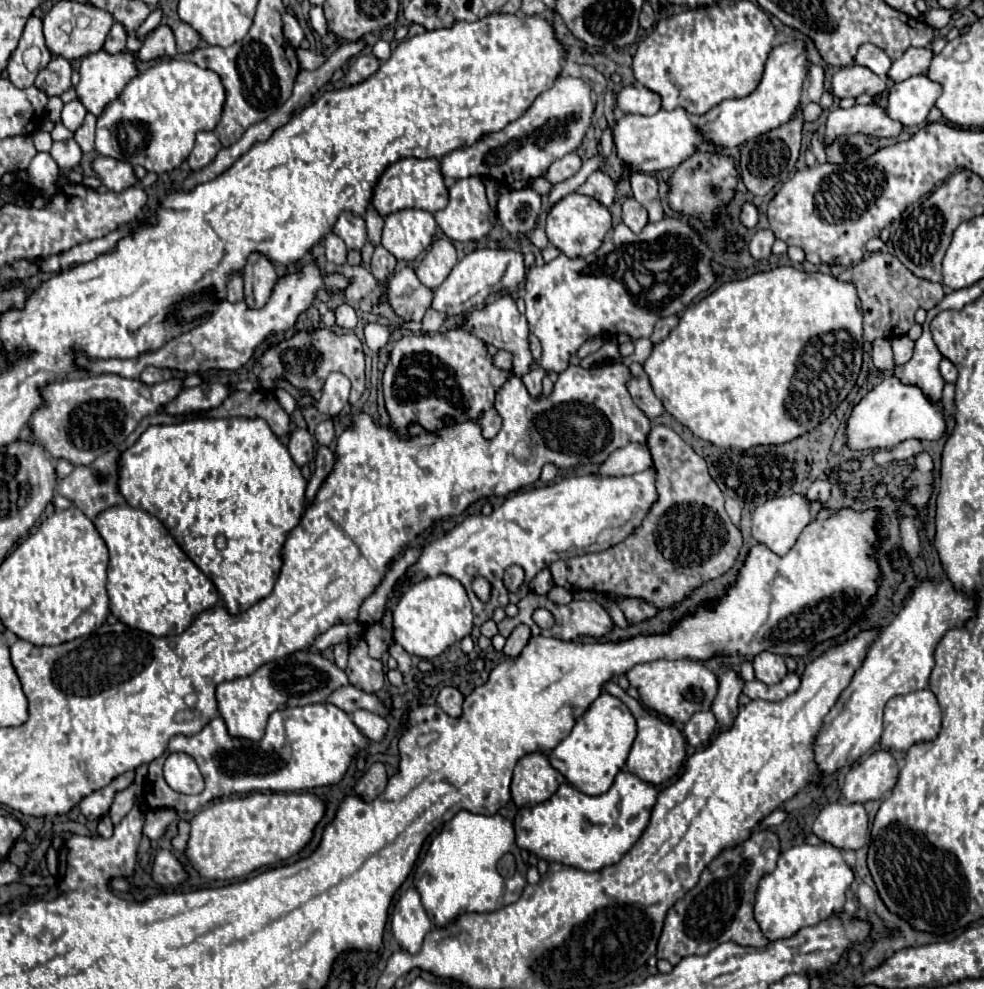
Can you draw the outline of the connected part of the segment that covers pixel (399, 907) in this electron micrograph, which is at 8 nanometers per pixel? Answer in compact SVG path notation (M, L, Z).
M409 888L395 904L391 930L403 950L409 954L417 954L421 950L423 938L431 930L431 920L427 918L415 888Z

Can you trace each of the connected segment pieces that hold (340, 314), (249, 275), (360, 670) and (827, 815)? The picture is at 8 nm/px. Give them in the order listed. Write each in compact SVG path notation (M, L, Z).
M341 304L335 308L335 314L337 314L337 324L341 328L353 328L357 324L357 316L355 316L355 310L349 306L349 304Z
M251 254L247 260L247 266L243 270L243 282L245 282L245 302L249 308L261 308L269 296L271 290L277 282L277 274L273 264L261 256L261 254Z
M361 638L349 652L349 664L345 668L345 674L351 686L365 692L377 692L385 684L383 664L367 654L367 644Z
M833 802L827 804L813 824L813 834L841 850L857 850L865 844L869 818L863 804Z

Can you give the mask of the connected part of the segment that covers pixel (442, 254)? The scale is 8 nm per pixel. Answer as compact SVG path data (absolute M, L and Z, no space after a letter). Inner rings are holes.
M437 238L433 242L431 250L427 252L427 256L417 266L415 274L427 288L435 290L449 276L455 262L457 262L457 254L455 254L455 246L451 244L451 240L449 238Z

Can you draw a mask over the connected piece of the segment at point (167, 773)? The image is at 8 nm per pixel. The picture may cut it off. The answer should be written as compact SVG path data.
M174 752L167 757L163 775L167 784L181 794L201 794L205 788L199 768L191 762L191 756L183 752Z

